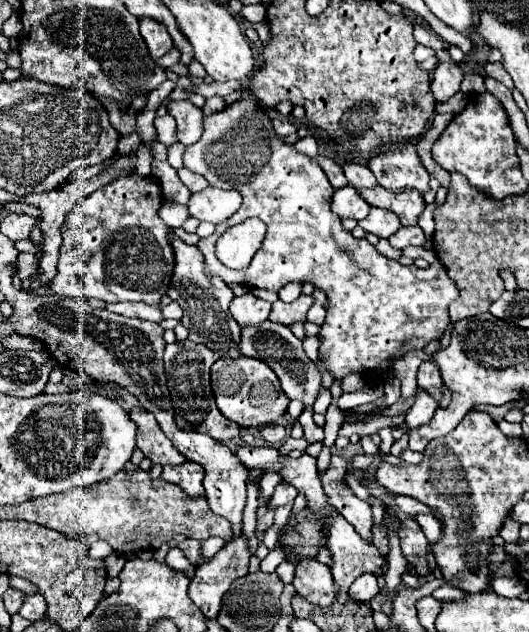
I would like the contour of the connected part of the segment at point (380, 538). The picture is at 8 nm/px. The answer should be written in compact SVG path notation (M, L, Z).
M382 523L382 525L374 525L374 539L372 539L372 543L376 545L376 549L380 551L380 555L382 557L386 557L388 555L388 537L386 537L386 523Z

